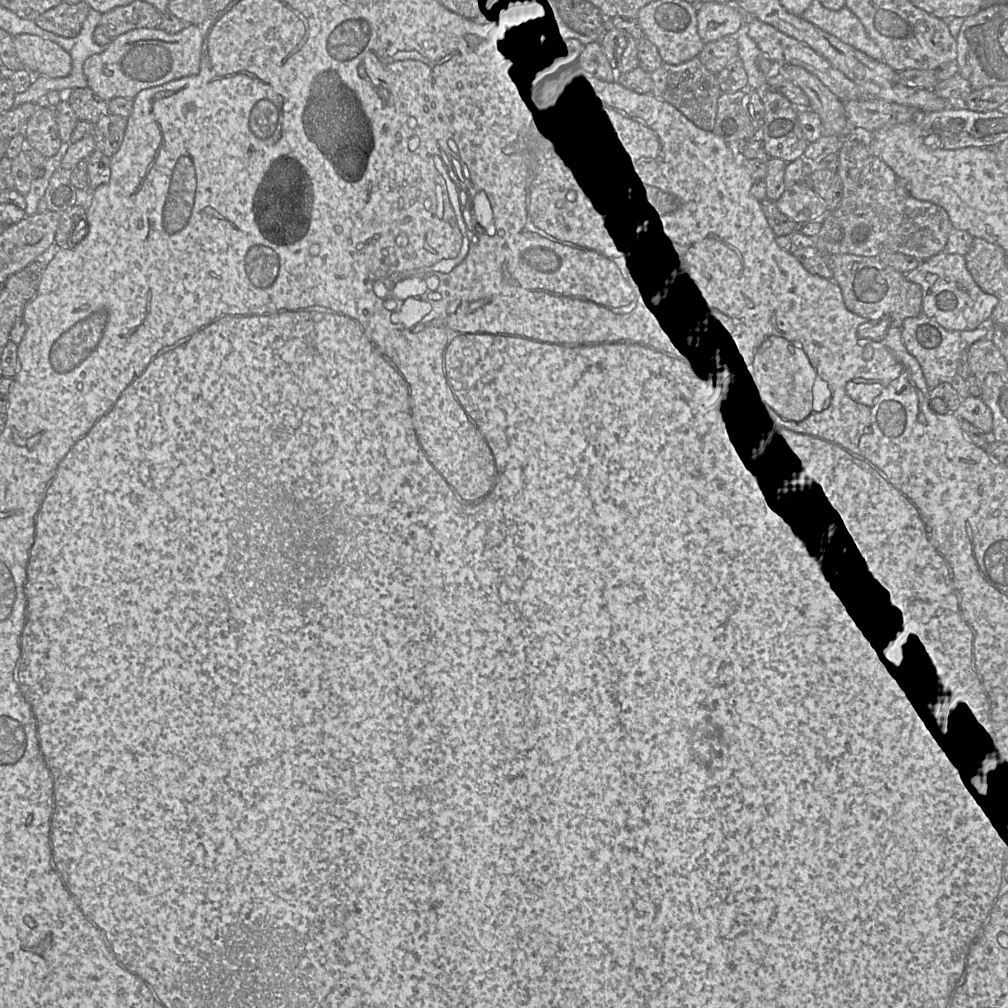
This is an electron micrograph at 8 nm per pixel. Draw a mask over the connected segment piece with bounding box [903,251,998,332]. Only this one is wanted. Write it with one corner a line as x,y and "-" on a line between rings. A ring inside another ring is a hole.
939,253
914,270
903,273
906,280
918,284
922,290
922,313
942,328
950,331
971,331
990,321
998,299
984,293
967,269
965,258
958,254

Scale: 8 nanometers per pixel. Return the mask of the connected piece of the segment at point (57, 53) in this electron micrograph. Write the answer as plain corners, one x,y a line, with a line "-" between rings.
32,34
13,37
17,56
34,75
50,78
66,77
72,70
72,60
58,44

